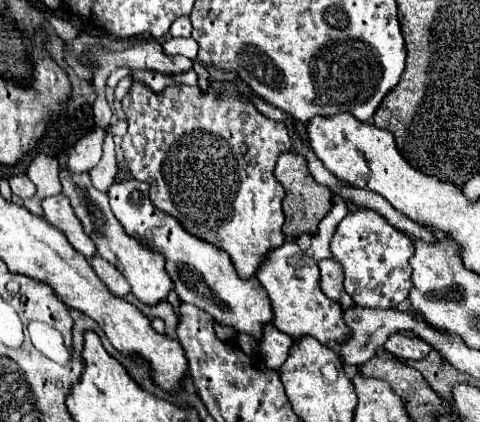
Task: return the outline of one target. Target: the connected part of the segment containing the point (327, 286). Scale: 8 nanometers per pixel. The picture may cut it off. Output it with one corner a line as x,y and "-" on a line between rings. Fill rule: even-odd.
328,258
328,260
318,262
318,268
320,268
320,288
322,288
322,292
328,298
336,300
344,310
350,308
352,300
348,298
348,294
344,292
344,286
342,286
342,282
344,282
342,266
336,260

